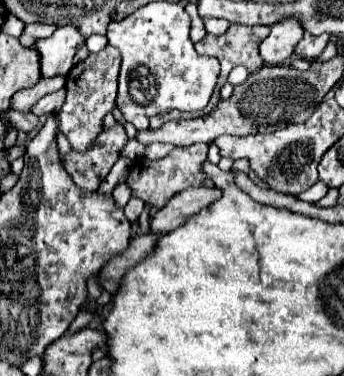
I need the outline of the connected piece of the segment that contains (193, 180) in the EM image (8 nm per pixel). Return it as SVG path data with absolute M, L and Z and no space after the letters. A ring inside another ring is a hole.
M192 144L188 148L174 148L174 152L170 152L166 158L160 160L136 160L132 164L132 172L128 176L128 186L132 190L134 198L140 198L144 202L148 202L152 208L160 210L164 208L164 204L178 192L192 188L192 186L214 186L212 180L208 176L204 176L204 172L200 172L200 164L204 162L208 148L206 144Z

